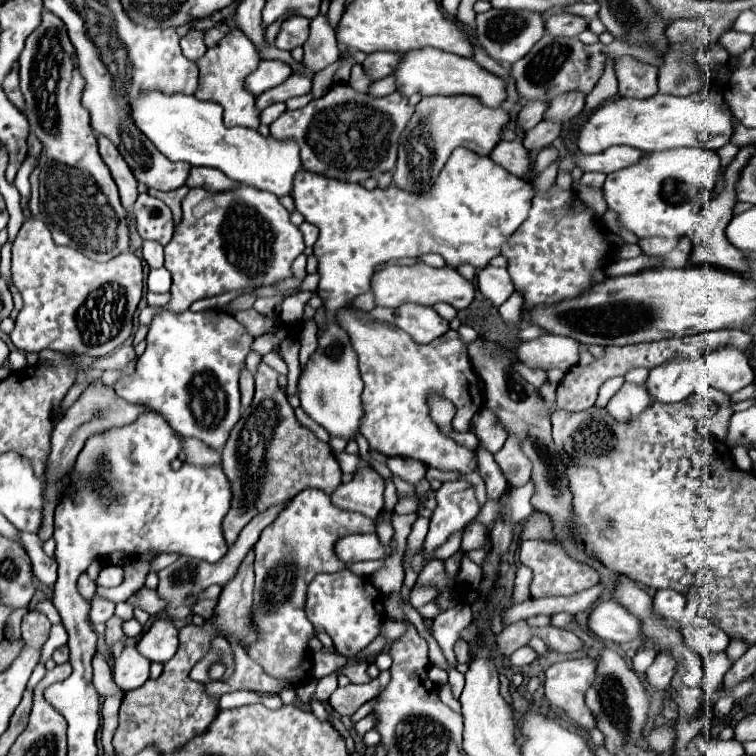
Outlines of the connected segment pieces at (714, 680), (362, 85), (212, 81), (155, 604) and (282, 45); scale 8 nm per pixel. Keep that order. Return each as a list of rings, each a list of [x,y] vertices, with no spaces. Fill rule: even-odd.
[[[718,652],[710,658],[702,680],[702,690],[708,698],[712,698],[722,688],[722,678],[730,666],[732,666],[732,660],[726,656],[726,652]]]
[[[354,64],[351,68],[348,84],[358,92],[366,93],[373,81],[365,73],[360,64]]]
[[[234,26],[226,34],[226,38],[218,42],[218,46],[208,48],[206,54],[196,62],[200,68],[200,84],[194,96],[198,100],[210,100],[220,104],[224,108],[226,126],[250,126],[256,130],[260,124],[260,112],[254,106],[256,98],[250,92],[246,92],[244,80],[258,68],[258,62],[260,56],[256,52],[256,46],[246,38],[246,34],[242,34],[242,30],[238,30],[238,26]]]
[[[142,586],[140,590],[136,590],[128,600],[126,600],[132,608],[142,608],[144,612],[148,612],[148,614],[152,614],[152,616],[156,616],[156,614],[160,614],[162,612],[162,606],[166,606],[164,602],[162,602],[162,598],[158,598],[158,592],[156,590],[152,590],[152,588],[146,588],[146,586]]]
[[[294,16],[280,26],[274,46],[280,50],[292,50],[296,46],[302,46],[308,38],[308,32],[310,32],[310,20],[304,16]]]

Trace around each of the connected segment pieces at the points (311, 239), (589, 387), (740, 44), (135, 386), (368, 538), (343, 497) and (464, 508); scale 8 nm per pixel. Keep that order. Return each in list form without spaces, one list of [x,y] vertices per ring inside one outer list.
[[[302,222],[302,224],[300,224],[300,232],[302,232],[302,236],[304,236],[306,246],[314,246],[314,242],[316,242],[316,238],[318,238],[318,228],[314,228],[310,222]]]
[[[716,330],[716,332],[704,332],[704,334],[696,334],[696,336],[684,336],[684,338],[668,338],[668,340],[660,340],[660,342],[648,342],[648,344],[634,344],[634,346],[610,346],[606,348],[606,354],[598,360],[594,360],[590,366],[574,366],[566,372],[564,380],[558,384],[556,390],[556,406],[562,410],[586,410],[592,408],[596,402],[596,394],[598,388],[614,376],[624,376],[630,368],[634,366],[644,366],[644,368],[654,368],[660,366],[664,362],[668,362],[670,358],[678,354],[686,354],[690,358],[696,358],[700,354],[704,354],[706,350],[714,350],[718,346],[738,346],[742,350],[746,350],[752,344],[752,338],[746,336],[746,332],[742,330]]]
[[[728,30],[720,36],[720,44],[728,50],[728,54],[740,54],[752,46],[752,34]]]
[[[160,310],[152,318],[148,346],[134,374],[116,380],[112,388],[122,400],[162,414],[174,432],[222,450],[240,418],[238,376],[252,340],[246,328],[224,310],[186,310],[182,314]]]
[[[358,534],[358,536],[344,536],[336,542],[336,554],[346,564],[362,562],[362,560],[382,560],[386,558],[384,544],[378,540],[376,534]]]
[[[360,468],[348,484],[340,484],[332,494],[334,506],[342,510],[354,510],[368,518],[376,518],[382,512],[384,478],[372,468]]]
[[[466,480],[444,482],[436,492],[438,506],[430,518],[430,530],[420,554],[424,560],[432,560],[436,548],[440,548],[454,532],[460,532],[480,512],[480,504],[474,496],[474,488]]]

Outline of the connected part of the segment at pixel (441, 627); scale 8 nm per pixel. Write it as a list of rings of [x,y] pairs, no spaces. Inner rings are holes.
[[[459,604],[438,614],[432,620],[433,636],[438,642],[450,668],[456,667],[454,645],[460,638],[460,633],[472,622],[472,608],[467,604]]]

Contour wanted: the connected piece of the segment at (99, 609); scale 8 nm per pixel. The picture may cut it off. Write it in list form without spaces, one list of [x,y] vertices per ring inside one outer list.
[[[98,594],[90,600],[90,622],[92,624],[106,622],[112,618],[112,614],[114,614],[114,602],[110,602]]]

